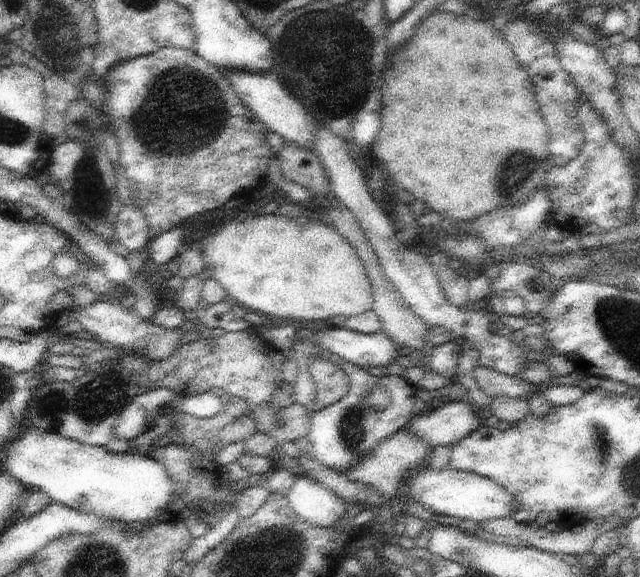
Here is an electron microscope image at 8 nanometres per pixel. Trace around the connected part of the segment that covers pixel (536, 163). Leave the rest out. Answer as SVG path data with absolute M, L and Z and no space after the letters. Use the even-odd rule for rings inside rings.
M436 10L420 22L420 26L416 28L416 34L404 46L400 46L392 56L394 56L392 66L388 66L384 70L384 76L381 78L380 90L382 90L382 100L384 100L381 110L382 126L376 142L371 146L373 154L380 162L383 162L383 170L390 180L391 187L408 190L415 199L424 202L430 212L438 212L446 219L454 218L458 223L462 220L464 222L476 220L488 212L504 208L504 206L522 204L538 188L546 185L546 174L551 169L550 162L548 162L550 131L540 112L534 83L528 72L516 60L512 46L508 44L502 31L494 28L490 20L484 20L483 17L475 20L466 14L456 15L452 12Z

